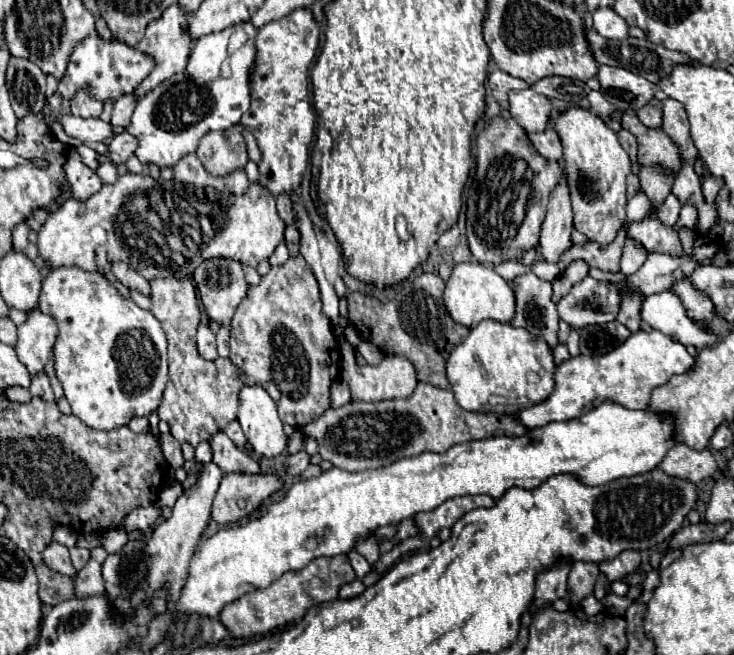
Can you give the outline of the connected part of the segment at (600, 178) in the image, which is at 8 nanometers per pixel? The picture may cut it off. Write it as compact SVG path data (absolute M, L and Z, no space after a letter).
M572 106L560 112L558 116L550 116L550 124L558 132L564 148L564 172L568 180L568 190L572 198L572 210L574 210L574 226L582 234L586 234L592 242L598 244L610 244L618 232L618 228L624 224L626 218L626 176L630 174L630 158L626 150L620 146L616 132L612 132L598 114Z

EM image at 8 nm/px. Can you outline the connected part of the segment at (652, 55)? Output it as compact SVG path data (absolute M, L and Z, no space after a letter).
M586 30L586 40L588 46L592 50L592 56L598 64L616 64L620 68L628 68L630 72L636 72L638 76L644 76L646 80L652 80L652 84L658 84L662 78L670 76L672 70L678 64L696 64L696 60L688 58L684 52L676 52L676 50L668 50L660 44L650 42L648 38L626 38L626 40L608 40L602 38L596 30Z

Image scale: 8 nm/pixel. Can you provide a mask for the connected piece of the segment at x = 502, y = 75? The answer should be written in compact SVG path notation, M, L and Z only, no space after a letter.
M496 70L488 76L488 84L492 90L500 90L500 92L510 92L510 90L522 90L528 88L528 84L520 78L514 78L502 70Z

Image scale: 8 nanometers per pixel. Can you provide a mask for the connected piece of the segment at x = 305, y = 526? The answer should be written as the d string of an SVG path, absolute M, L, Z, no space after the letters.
M602 402L594 410L584 416L568 422L552 422L542 428L532 428L524 436L508 438L494 436L484 440L472 440L464 444L456 444L442 454L424 452L416 458L396 460L392 466L364 470L364 472L346 472L340 468L332 468L324 472L320 478L310 478L294 484L284 500L272 504L266 516L258 520L250 520L240 526L228 526L204 540L190 562L190 574L184 584L182 596L176 604L176 620L186 614L200 614L208 618L216 618L224 604L238 600L240 596L256 590L268 588L268 584L276 582L288 570L302 570L308 562L320 556L338 556L346 554L354 548L358 538L372 534L376 528L386 524L400 524L404 518L410 518L418 512L434 510L444 500L454 496L474 496L488 494L498 500L508 488L538 488L544 480L554 474L568 472L580 476L588 486L600 486L616 478L636 476L654 470L668 450L678 444L676 440L676 418L670 412L654 412L650 408L630 410L616 402Z

